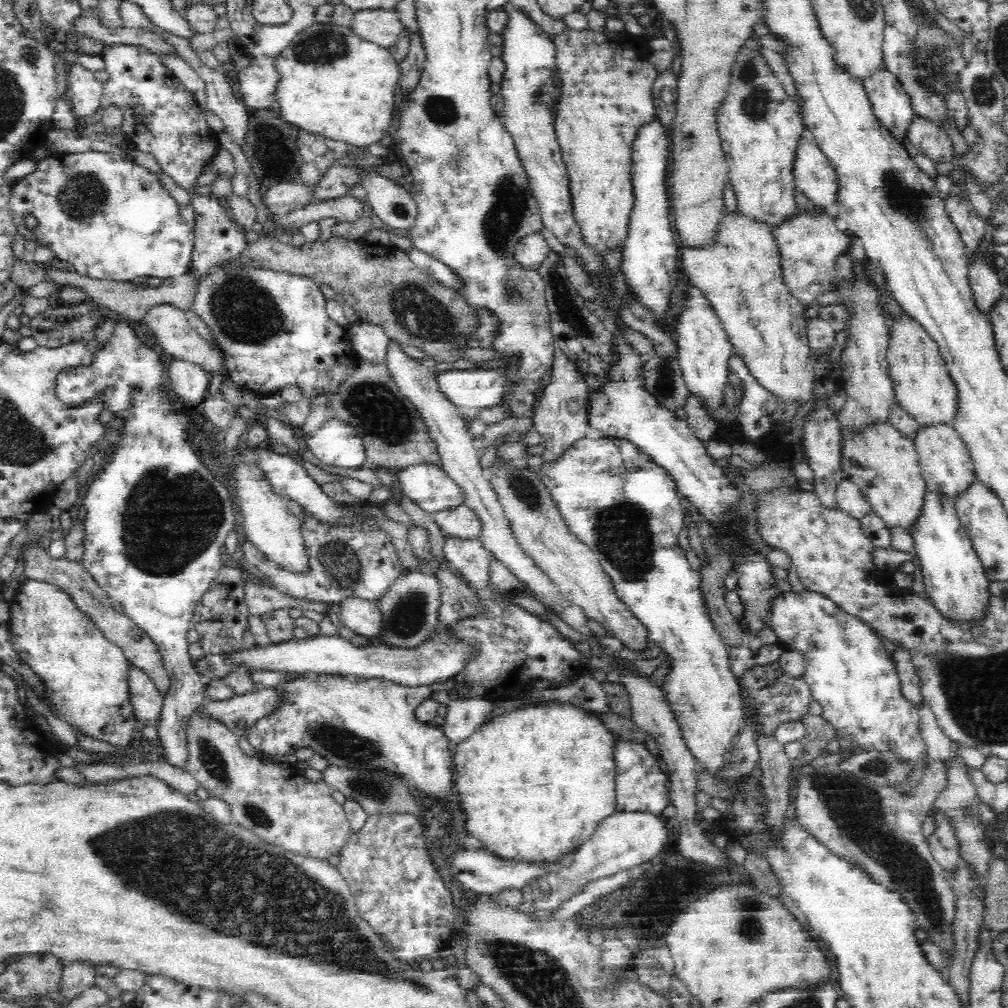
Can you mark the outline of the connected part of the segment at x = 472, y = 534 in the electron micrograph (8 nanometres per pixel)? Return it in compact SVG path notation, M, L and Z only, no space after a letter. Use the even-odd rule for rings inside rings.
M464 503L432 514L443 535L462 539L480 538L480 521Z

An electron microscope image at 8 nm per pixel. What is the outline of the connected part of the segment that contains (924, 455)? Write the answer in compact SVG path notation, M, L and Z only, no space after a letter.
M930 424L918 428L913 443L919 457L922 478L928 490L944 491L949 497L965 489L976 477L970 453L951 424Z

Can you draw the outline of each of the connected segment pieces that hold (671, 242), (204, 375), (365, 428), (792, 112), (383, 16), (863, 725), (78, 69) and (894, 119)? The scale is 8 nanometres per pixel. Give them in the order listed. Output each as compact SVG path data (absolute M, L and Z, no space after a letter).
M654 122L642 126L633 142L631 152L631 185L634 194L634 206L629 214L629 223L625 242L622 244L623 257L620 270L634 300L642 303L662 324L668 309L672 288L676 285L678 247L672 232L672 214L668 204L669 191L666 188L666 168L670 154L670 138L662 125Z
M176 359L171 360L168 374L171 391L176 393L179 403L199 408L207 398L211 374L200 365Z
M360 360L354 374L340 386L339 394L329 403L328 410L332 418L338 418L352 426L356 432L355 436L363 441L364 449L367 452L367 461L364 467L386 468L396 472L424 462L436 467L442 465L438 447L436 447L436 443L430 440L429 431L422 416L417 412L414 404L399 390L398 385L392 378L390 369L384 364L374 366L369 362Z
M744 44L729 67L728 75L729 85L715 108L715 121L728 167L728 180L738 200L738 209L752 218L770 223L773 228L777 222L798 210L794 203L795 182L792 167L798 139L805 132L804 123L796 103L786 94L786 90L758 50Z
M384 8L356 11L350 27L360 38L386 49L394 45L402 30L395 9Z
M804 590L804 592L778 592L769 601L769 618L768 624L770 628L775 632L778 644L784 648L786 651L794 650L801 652L803 654L803 659L805 662L805 674L803 675L803 680L808 683L810 687L810 692L812 693L813 700L816 700L821 708L822 714L830 724L838 731L838 736L841 738L847 738L851 740L856 746L863 746L864 750L877 750L880 752L886 751L896 751L900 753L904 759L910 761L910 765L916 766L919 762L926 762L926 745L922 740L920 734L920 723L919 723L919 711L914 708L901 691L901 682L897 673L895 672L894 660L892 660L891 655L886 653L886 648L884 648L884 643L880 641L880 637L869 627L864 624L858 617L852 616L844 612L832 599L829 599L826 595L820 594L816 591Z
M80 62L70 64L67 73L67 99L79 118L91 117L95 114L102 94L102 83L94 77L93 72L86 70Z
M884 64L863 78L863 85L872 103L872 111L894 137L903 141L912 120L912 98L904 89L896 73Z

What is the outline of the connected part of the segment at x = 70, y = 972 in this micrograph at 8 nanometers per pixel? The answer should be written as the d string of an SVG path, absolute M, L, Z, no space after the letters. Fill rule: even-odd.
M90 961L67 963L62 970L62 988L60 988L60 994L65 998L63 1004L66 1005L77 994L92 987L94 976L96 976L96 965Z

